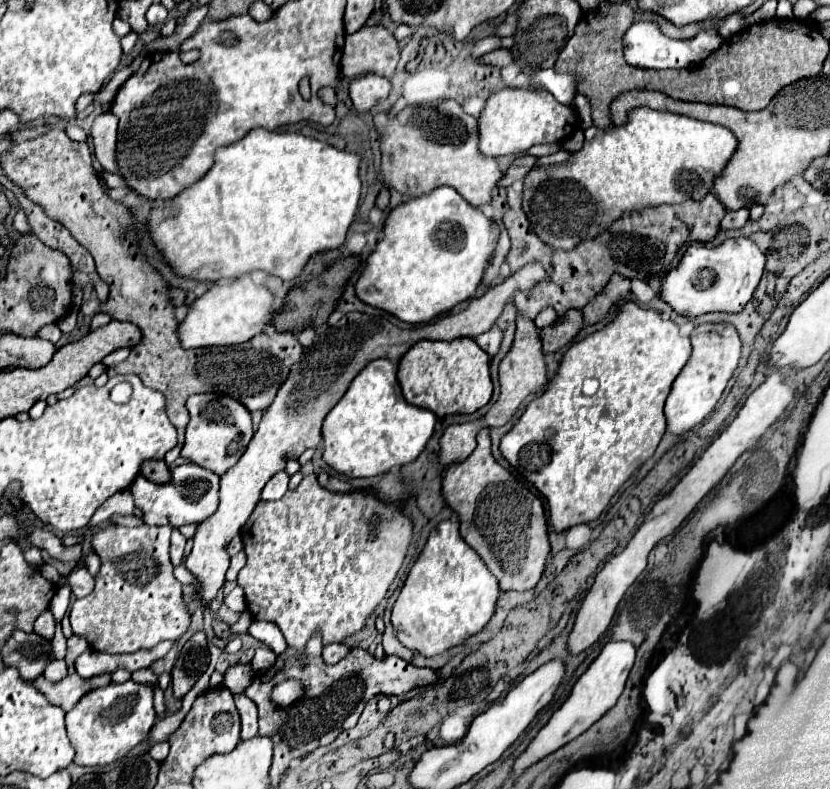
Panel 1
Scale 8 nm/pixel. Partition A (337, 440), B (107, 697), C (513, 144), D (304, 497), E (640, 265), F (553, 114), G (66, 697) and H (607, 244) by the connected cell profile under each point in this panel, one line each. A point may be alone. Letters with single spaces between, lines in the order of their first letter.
A
B
C F
D
E H
G

